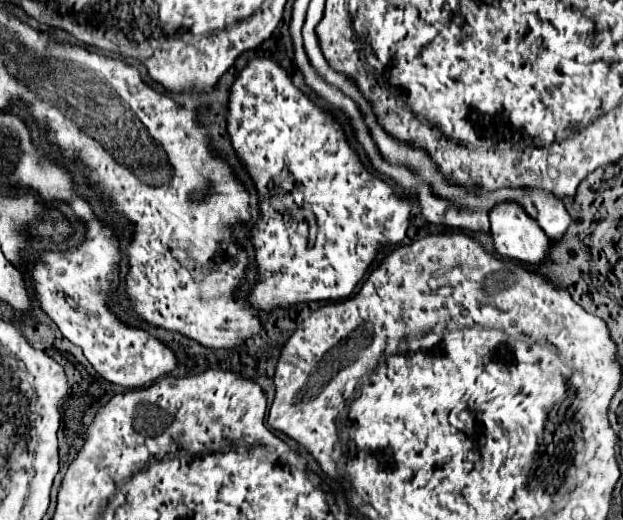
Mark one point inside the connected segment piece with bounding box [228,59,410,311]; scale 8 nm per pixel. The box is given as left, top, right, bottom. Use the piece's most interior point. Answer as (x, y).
(294, 151)

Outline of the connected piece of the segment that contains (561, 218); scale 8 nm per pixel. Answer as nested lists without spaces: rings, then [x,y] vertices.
[[[522,191],[522,209],[534,217],[534,221],[538,221],[550,241],[560,241],[572,223],[572,217],[564,209],[564,203],[544,191]]]

